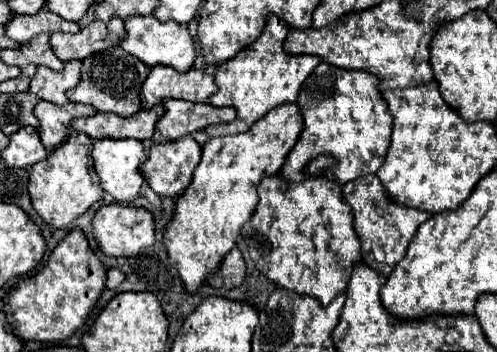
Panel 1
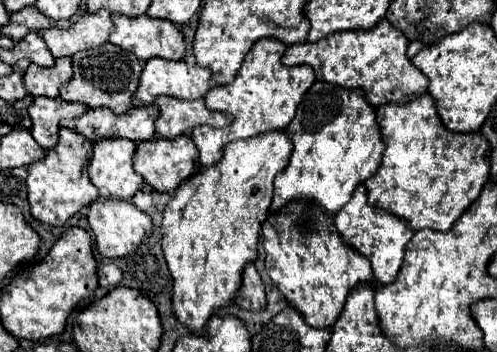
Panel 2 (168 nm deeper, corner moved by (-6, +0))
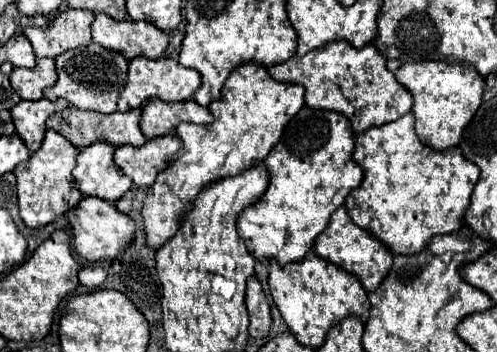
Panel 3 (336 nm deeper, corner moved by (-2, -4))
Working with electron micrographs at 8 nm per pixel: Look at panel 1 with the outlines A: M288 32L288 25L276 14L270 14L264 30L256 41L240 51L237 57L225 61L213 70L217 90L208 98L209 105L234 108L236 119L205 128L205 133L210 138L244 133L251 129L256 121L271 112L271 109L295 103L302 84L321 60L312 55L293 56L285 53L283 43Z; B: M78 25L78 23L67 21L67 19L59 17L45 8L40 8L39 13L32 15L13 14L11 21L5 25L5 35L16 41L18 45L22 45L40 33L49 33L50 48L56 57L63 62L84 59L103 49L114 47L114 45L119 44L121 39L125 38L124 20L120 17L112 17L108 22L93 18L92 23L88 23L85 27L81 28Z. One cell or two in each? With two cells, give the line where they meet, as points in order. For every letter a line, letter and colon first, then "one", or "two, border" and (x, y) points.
A: one
B: two, border (81, 28), (74, 33), (57, 30), (50, 34)

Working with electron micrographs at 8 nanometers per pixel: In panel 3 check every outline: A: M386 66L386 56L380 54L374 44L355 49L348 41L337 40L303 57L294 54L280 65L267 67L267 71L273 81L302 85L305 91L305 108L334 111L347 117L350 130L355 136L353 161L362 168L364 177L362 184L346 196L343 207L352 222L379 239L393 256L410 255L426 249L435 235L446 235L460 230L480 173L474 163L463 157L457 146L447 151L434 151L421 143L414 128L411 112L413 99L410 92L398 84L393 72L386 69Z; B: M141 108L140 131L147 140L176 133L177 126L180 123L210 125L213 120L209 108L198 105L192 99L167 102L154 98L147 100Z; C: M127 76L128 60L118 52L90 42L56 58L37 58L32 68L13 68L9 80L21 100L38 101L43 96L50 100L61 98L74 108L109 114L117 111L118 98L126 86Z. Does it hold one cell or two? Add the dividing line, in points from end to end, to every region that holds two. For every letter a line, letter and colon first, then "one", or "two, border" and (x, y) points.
A: two, border (410, 112), (406, 112), (395, 120), (368, 128), (364, 132), (354, 135)
B: one
C: two, border (54, 58), (57, 78), (42, 91), (43, 95)

